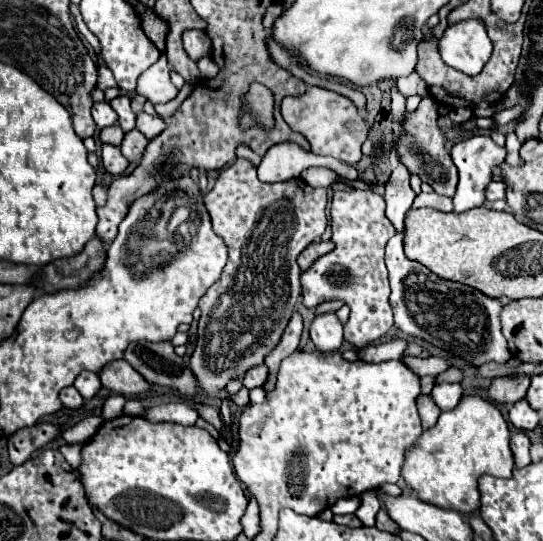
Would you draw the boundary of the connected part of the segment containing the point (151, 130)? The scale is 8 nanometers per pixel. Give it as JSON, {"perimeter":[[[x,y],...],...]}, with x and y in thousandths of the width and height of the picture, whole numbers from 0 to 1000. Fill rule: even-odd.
{"perimeter":[[[267,207],[252,211],[252,240],[267,248],[267,255],[285,255],[304,240],[304,226],[293,214],[274,214]]]}

